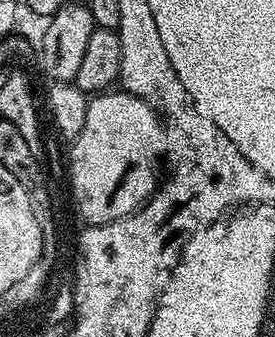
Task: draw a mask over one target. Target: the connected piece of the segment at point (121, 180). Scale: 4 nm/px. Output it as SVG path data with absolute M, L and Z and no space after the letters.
M100 92L88 101L85 124L80 134L70 143L71 190L75 193L75 202L87 224L115 222L118 218L134 214L155 193L161 181L161 163L169 145L164 119L155 107L126 92L111 93Z

